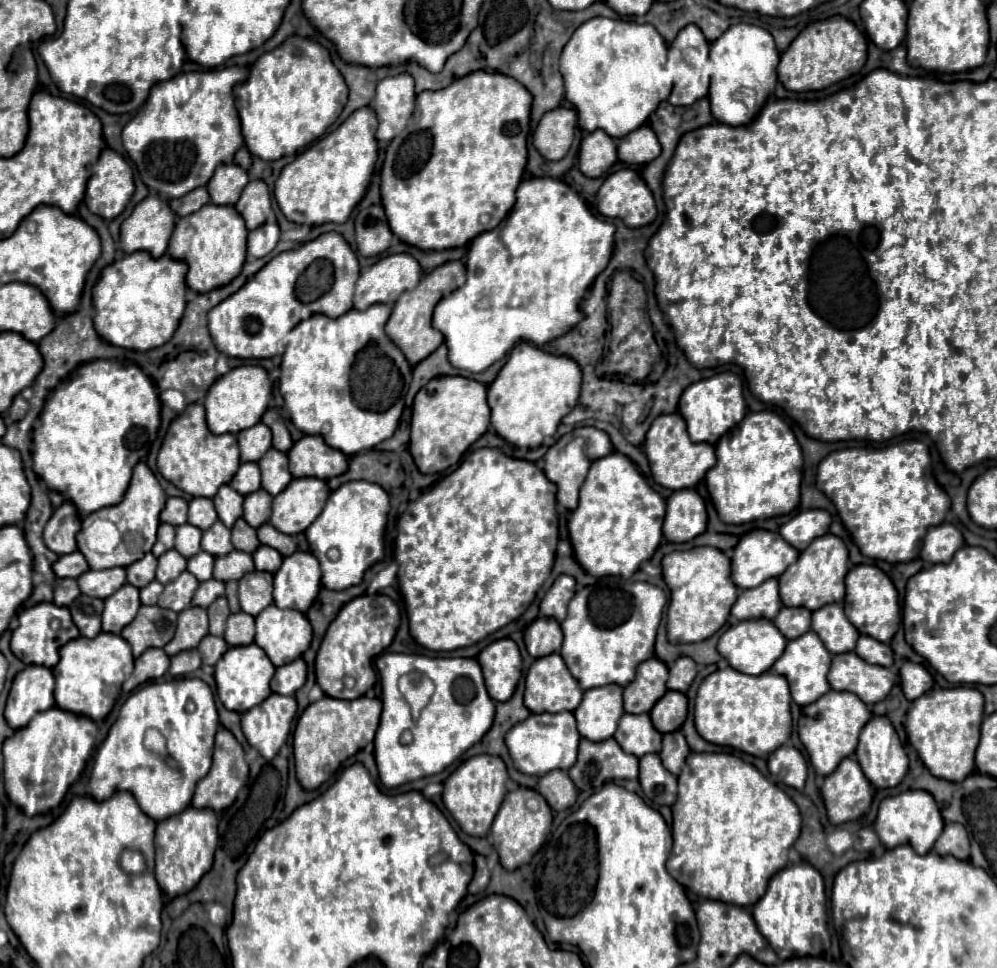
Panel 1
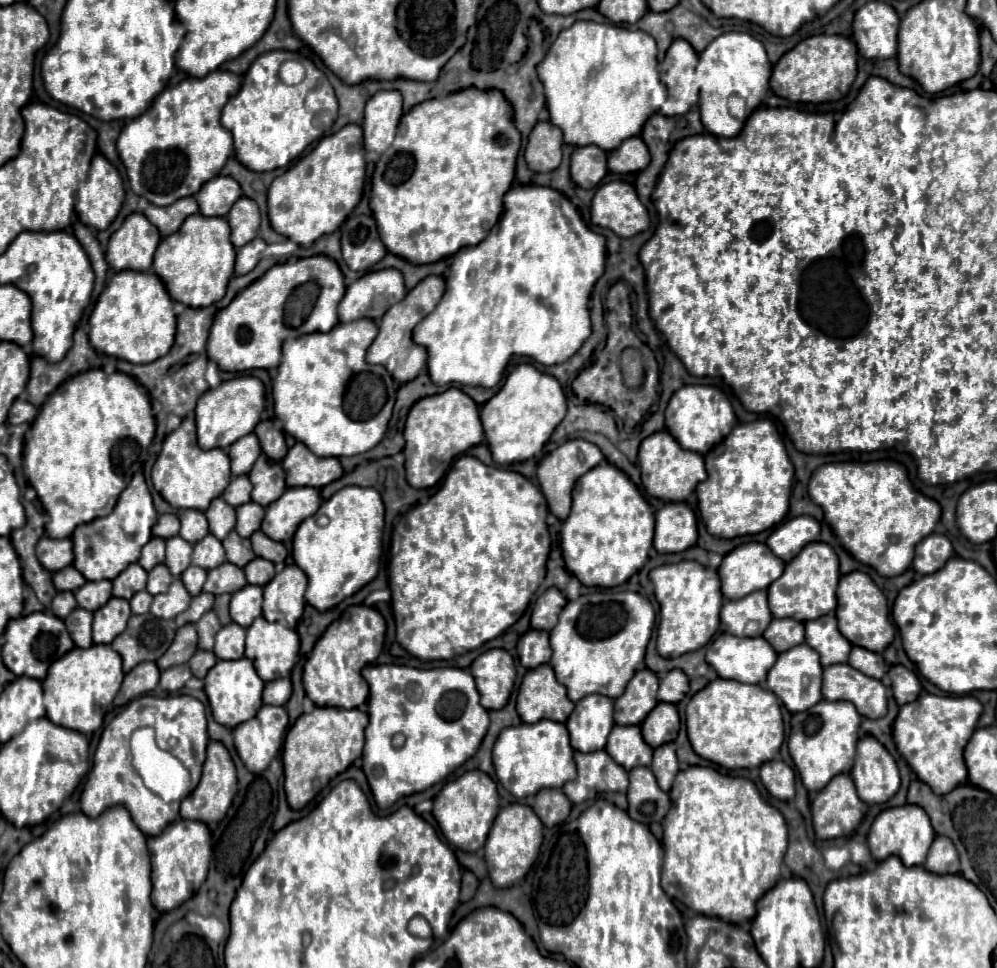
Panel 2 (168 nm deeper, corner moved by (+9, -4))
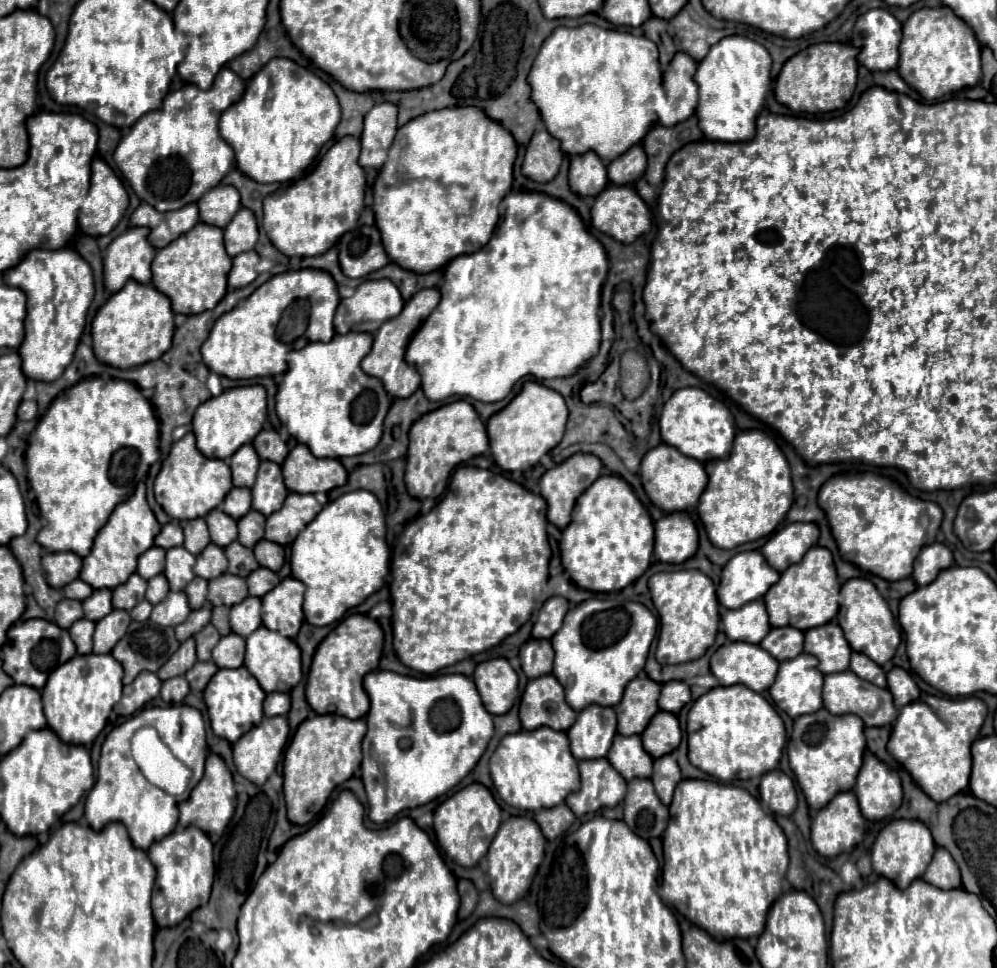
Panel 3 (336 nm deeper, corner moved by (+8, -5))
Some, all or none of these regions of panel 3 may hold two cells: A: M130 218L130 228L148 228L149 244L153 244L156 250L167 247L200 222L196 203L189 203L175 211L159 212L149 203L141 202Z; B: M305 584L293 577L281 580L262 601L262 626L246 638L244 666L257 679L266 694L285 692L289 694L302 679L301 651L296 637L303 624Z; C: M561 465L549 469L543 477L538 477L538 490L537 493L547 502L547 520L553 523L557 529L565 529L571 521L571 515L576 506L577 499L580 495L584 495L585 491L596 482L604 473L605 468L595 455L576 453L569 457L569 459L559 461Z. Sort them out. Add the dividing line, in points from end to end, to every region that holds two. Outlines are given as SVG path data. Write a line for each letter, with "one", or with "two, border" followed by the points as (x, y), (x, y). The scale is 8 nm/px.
A: one
B: two, border (262, 626), (266, 626), (271, 630), (277, 630), (295, 640)
C: one

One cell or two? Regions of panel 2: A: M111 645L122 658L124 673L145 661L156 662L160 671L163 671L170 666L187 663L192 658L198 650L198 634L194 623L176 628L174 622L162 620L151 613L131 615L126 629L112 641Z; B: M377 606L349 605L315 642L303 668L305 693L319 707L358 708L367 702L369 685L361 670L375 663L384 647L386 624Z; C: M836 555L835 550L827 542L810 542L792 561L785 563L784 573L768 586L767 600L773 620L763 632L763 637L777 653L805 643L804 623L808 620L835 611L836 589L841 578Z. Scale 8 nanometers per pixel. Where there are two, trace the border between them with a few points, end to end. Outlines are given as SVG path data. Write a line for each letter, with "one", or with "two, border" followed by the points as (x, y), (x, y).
A: two, border (176, 628), (171, 643), (156, 661)
B: one
C: two, border (773, 618), (794, 617), (803, 623)

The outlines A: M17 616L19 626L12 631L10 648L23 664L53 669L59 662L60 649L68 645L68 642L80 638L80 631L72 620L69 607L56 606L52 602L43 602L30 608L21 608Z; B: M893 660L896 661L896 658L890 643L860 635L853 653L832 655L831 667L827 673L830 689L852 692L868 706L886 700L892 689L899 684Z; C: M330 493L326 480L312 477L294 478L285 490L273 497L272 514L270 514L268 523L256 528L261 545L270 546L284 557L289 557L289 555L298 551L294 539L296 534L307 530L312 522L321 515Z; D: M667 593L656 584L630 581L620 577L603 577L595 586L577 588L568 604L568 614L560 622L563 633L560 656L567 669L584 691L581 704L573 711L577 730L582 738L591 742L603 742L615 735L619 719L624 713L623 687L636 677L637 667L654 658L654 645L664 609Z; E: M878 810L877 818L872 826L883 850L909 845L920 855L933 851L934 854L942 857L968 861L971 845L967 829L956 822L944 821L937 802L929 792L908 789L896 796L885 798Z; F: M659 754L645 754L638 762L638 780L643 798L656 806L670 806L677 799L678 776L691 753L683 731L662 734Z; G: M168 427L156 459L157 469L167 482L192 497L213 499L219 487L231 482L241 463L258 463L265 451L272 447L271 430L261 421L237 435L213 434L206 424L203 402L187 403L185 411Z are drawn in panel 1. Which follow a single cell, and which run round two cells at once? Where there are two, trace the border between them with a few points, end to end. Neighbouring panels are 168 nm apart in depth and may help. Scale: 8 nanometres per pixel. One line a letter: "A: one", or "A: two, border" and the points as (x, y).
A: one
B: two, border (854, 651), (869, 663), (894, 668)
C: two, border (267, 523), (270, 523), (283, 533), (294, 537)
D: two, border (622, 687), (616, 683), (606, 683), (584, 691)
E: two, border (946, 822), (934, 842), (932, 850)
F: two, border (658, 754), (662, 764), (677, 777)
G: two, border (236, 435), (239, 459), (242, 462)

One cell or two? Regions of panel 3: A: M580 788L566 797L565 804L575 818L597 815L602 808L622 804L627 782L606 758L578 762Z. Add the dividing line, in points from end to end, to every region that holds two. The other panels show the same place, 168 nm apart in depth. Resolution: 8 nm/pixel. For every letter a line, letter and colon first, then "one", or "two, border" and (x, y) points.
A: one

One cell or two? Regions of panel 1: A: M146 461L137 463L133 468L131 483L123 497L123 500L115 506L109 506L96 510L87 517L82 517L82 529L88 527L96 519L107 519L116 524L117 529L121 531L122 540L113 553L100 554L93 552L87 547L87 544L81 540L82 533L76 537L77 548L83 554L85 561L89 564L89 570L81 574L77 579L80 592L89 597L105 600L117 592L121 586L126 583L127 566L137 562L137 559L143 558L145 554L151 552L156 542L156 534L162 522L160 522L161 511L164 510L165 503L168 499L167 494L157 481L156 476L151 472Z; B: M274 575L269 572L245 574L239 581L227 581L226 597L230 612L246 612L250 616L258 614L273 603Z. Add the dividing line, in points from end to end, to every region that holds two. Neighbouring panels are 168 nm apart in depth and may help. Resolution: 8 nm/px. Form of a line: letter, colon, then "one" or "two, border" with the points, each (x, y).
A: two, border (124, 568), (122, 566), (113, 566), (105, 569), (89, 569)
B: two, border (238, 581), (237, 598), (241, 610)

